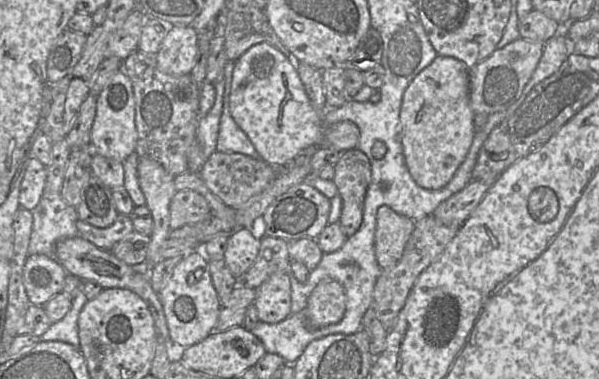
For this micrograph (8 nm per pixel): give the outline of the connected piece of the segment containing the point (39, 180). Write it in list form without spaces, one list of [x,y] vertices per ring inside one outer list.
[[[30,158],[20,186],[20,208],[34,209],[43,197],[47,167],[38,159]]]

